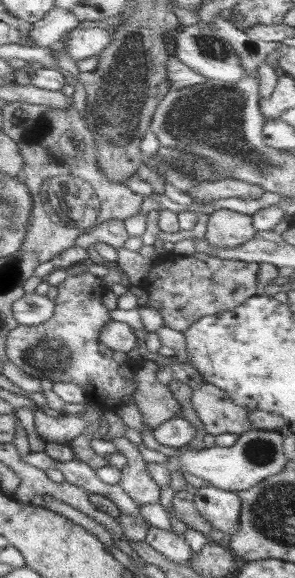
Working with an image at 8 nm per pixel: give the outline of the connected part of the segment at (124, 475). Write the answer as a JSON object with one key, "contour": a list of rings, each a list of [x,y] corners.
{"contour":[[[128,438],[107,440],[113,442],[115,449],[126,459],[125,467],[119,474],[118,486],[135,504],[159,503],[159,487],[147,475],[144,461],[137,451],[137,445]]]}

